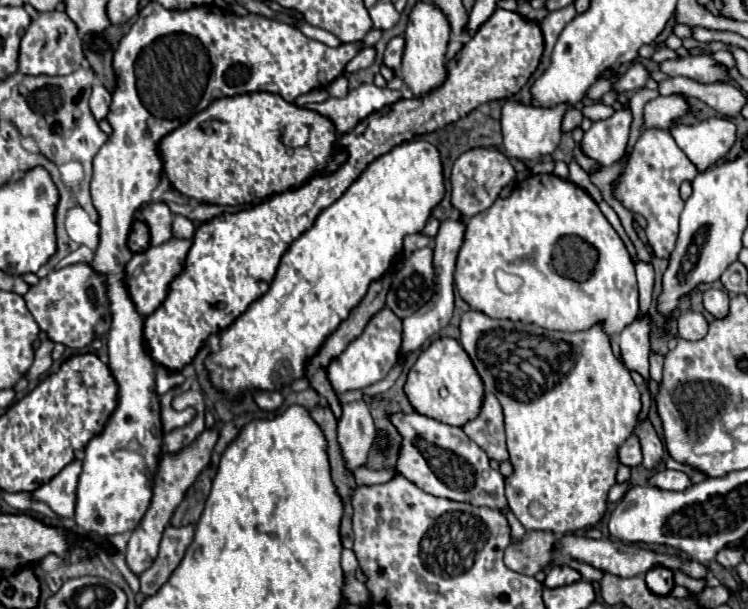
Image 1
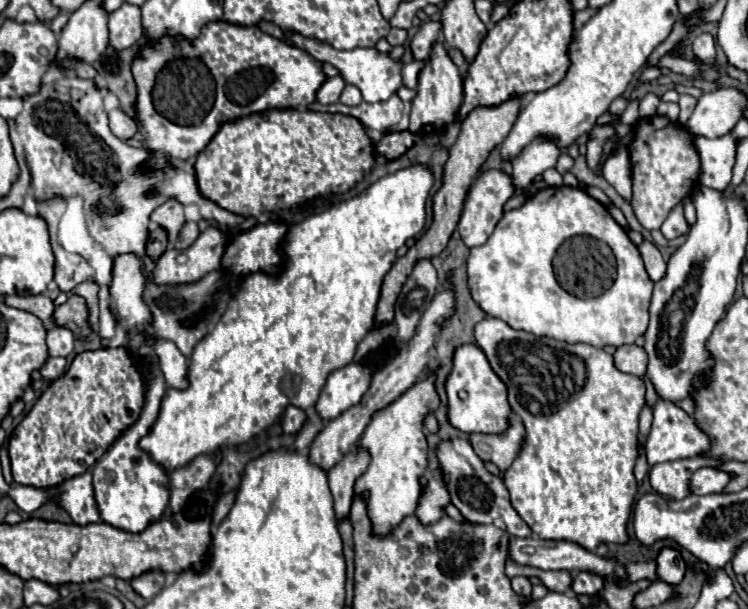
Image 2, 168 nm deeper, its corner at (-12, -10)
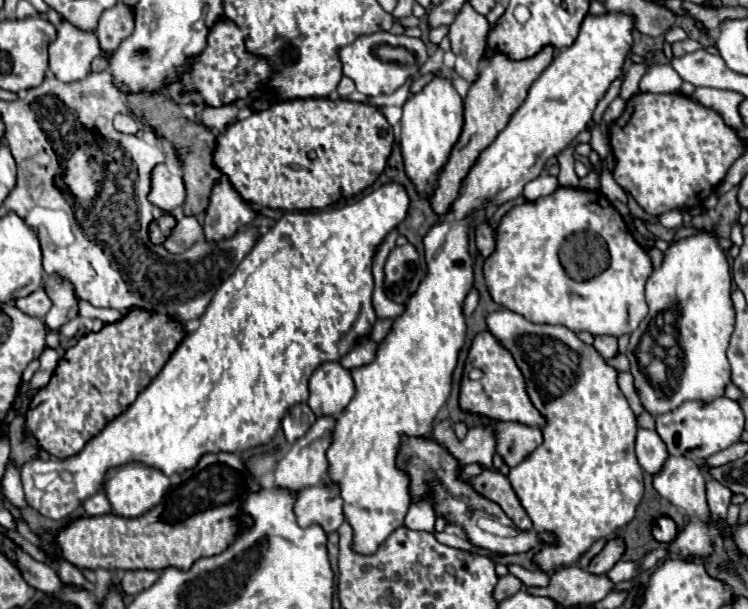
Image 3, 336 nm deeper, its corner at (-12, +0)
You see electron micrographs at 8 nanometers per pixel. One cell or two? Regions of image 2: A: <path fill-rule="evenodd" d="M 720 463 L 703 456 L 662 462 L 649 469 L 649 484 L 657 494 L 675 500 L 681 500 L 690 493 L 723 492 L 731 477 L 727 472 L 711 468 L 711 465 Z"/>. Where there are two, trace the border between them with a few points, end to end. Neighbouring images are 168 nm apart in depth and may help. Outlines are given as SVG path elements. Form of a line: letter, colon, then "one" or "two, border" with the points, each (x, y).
A: two, border (710, 466), (700, 467), (689, 478), (688, 489), (691, 492)

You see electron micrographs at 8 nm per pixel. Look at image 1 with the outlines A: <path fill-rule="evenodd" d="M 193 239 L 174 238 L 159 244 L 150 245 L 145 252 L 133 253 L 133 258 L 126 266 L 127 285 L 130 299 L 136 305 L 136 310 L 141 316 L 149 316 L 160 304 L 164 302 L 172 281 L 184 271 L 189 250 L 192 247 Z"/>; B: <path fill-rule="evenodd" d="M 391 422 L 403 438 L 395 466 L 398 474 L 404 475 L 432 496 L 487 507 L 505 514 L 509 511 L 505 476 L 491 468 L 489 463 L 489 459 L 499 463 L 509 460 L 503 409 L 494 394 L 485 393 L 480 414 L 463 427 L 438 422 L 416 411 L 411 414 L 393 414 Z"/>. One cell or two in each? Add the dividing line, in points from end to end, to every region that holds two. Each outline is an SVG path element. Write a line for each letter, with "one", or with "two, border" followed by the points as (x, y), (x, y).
A: one
B: two, border (462, 427), (461, 429), (485, 453), (488, 459)

